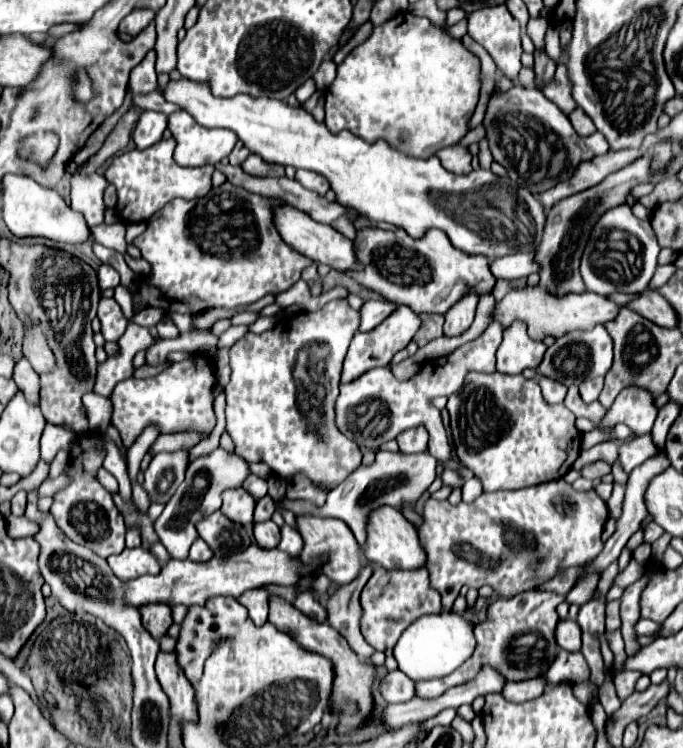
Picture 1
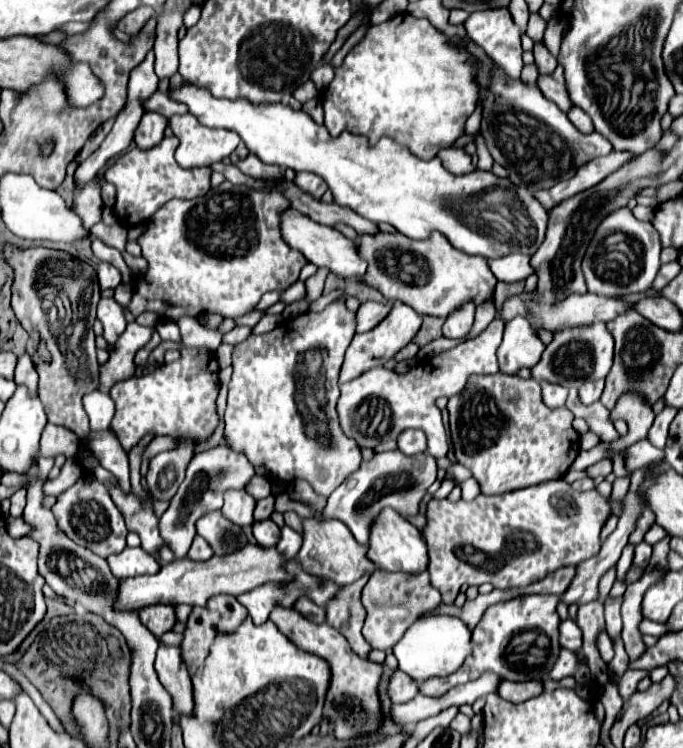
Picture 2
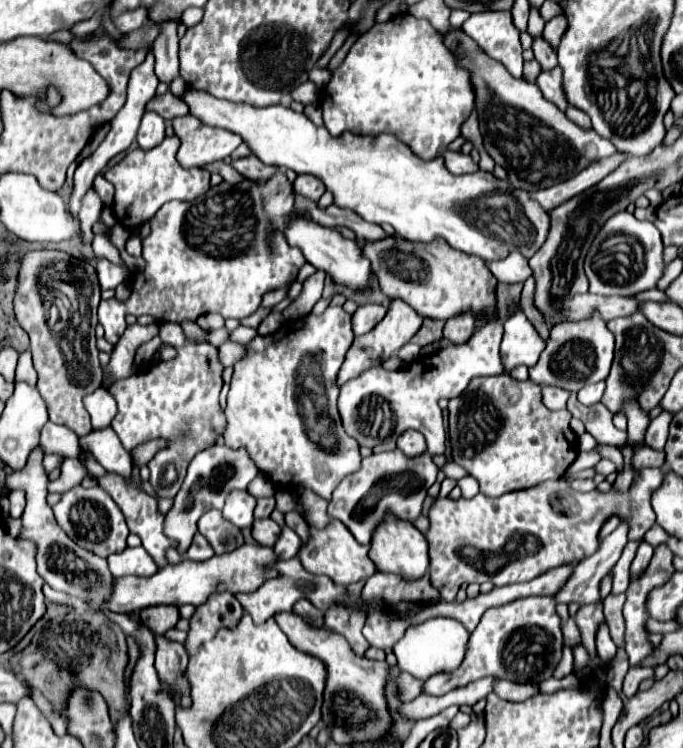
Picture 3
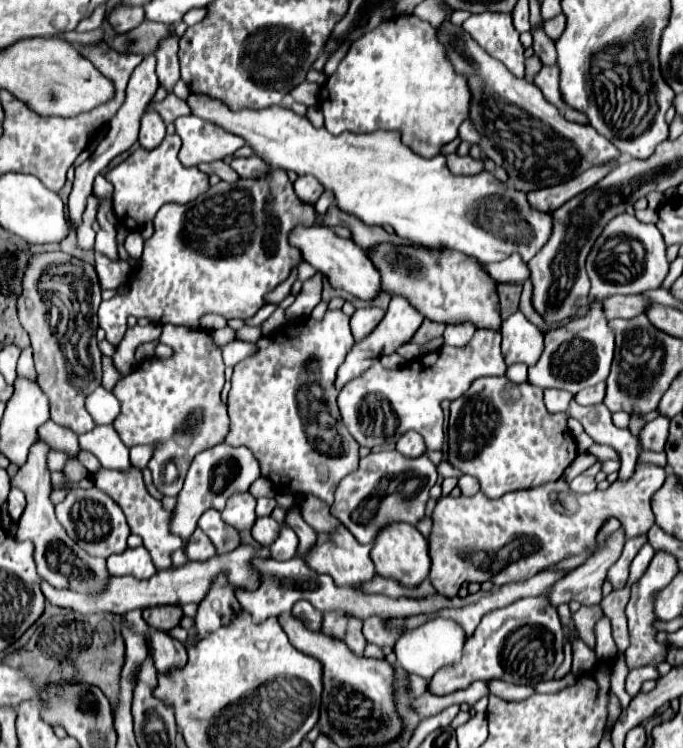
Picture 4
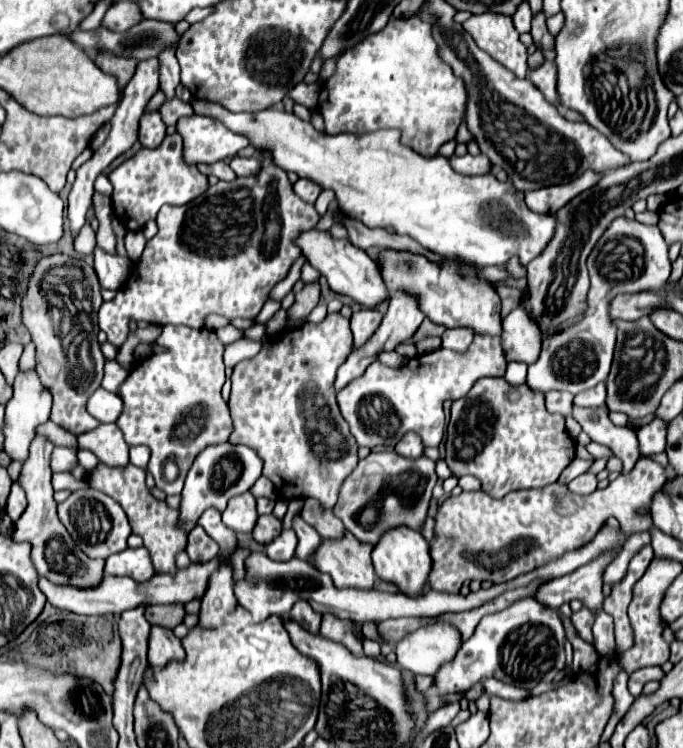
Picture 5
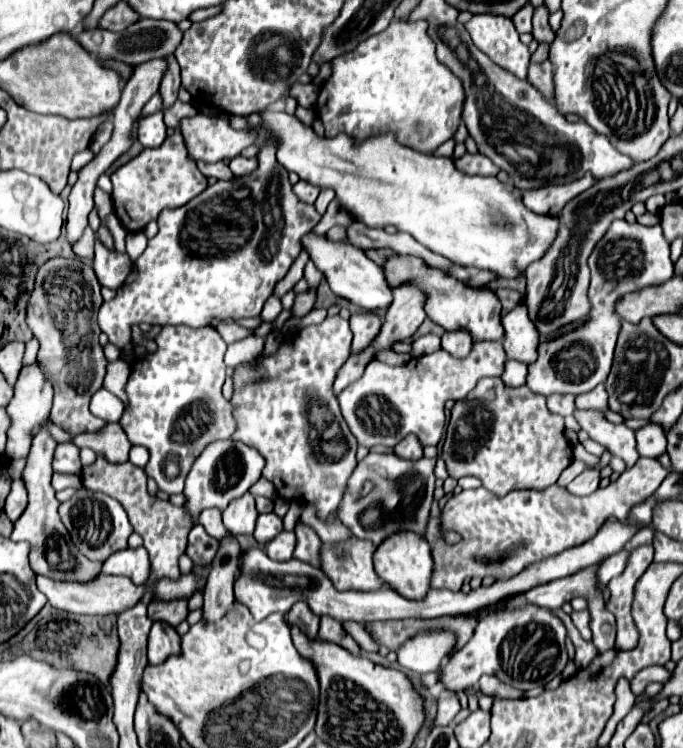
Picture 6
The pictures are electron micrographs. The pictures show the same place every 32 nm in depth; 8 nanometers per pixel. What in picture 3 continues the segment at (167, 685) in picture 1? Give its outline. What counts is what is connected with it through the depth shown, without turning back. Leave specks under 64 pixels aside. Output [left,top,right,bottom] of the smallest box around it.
[156,636,190,708]

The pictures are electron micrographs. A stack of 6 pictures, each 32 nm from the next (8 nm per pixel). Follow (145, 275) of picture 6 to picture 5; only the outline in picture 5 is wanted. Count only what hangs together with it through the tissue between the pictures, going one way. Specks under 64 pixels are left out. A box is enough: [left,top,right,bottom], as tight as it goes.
[97,154,320,348]

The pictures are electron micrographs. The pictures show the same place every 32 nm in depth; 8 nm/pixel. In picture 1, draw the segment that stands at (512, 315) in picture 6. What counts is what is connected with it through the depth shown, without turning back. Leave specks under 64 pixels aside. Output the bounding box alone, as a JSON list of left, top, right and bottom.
[496,322,546,374]

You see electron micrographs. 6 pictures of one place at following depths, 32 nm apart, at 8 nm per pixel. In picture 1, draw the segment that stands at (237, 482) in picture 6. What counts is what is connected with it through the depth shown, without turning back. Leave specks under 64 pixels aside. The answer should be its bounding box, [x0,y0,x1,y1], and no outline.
[156,448,250,560]

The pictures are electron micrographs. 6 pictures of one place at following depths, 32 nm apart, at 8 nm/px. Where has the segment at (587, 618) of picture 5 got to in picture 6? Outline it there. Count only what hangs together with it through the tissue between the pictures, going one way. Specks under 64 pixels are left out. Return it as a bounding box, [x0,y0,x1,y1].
[572,610,592,640]

